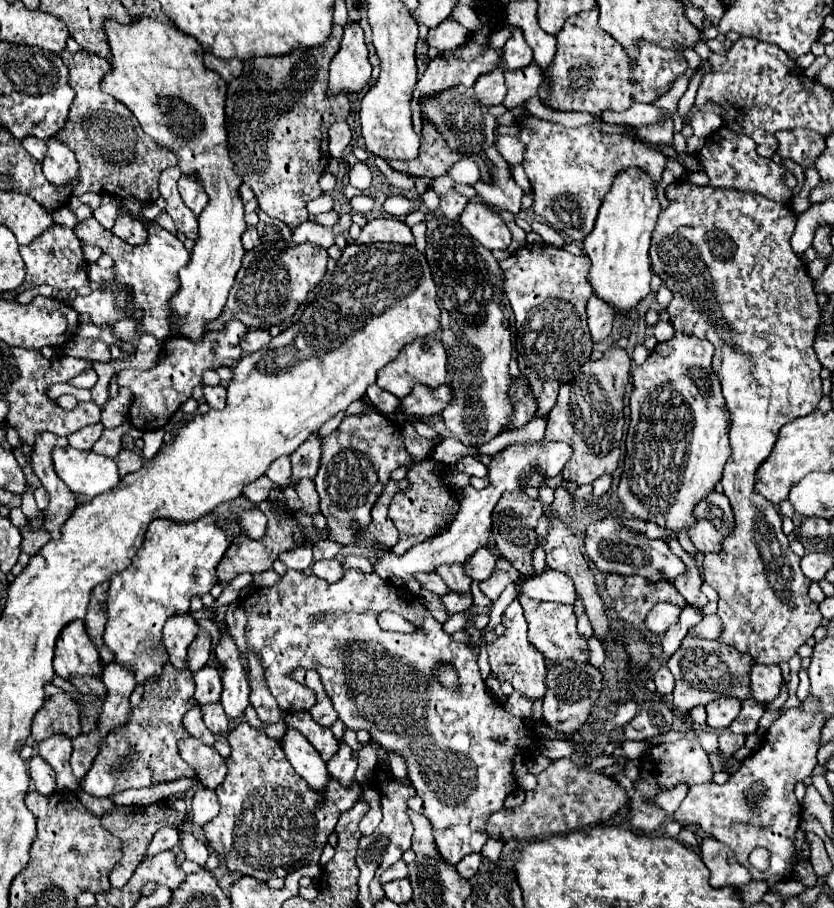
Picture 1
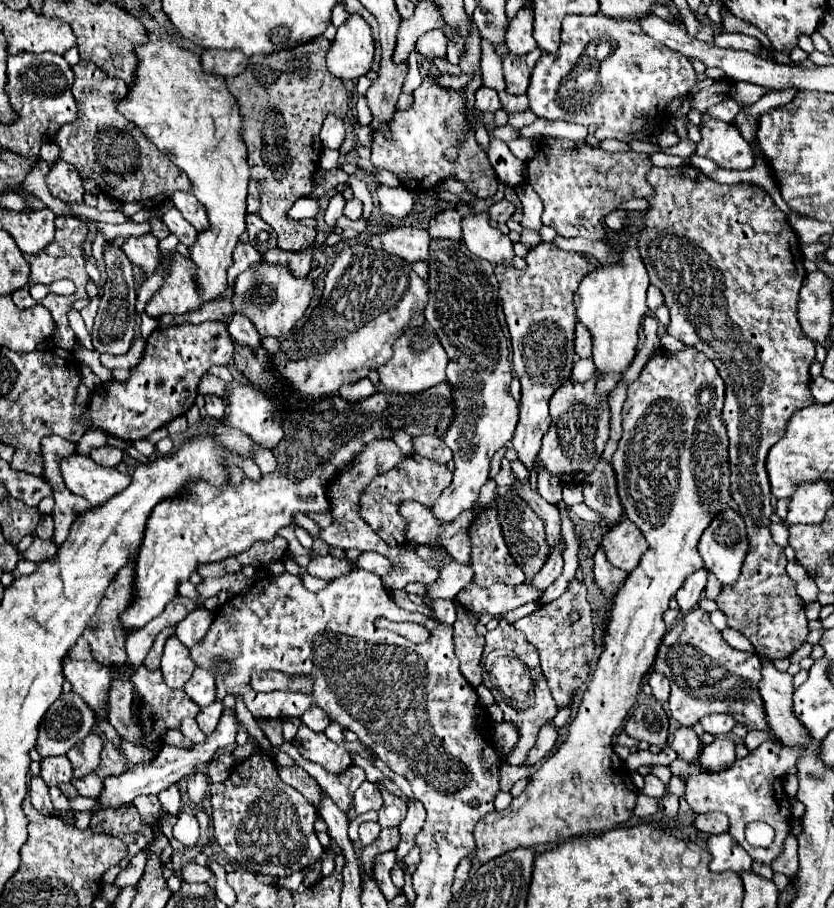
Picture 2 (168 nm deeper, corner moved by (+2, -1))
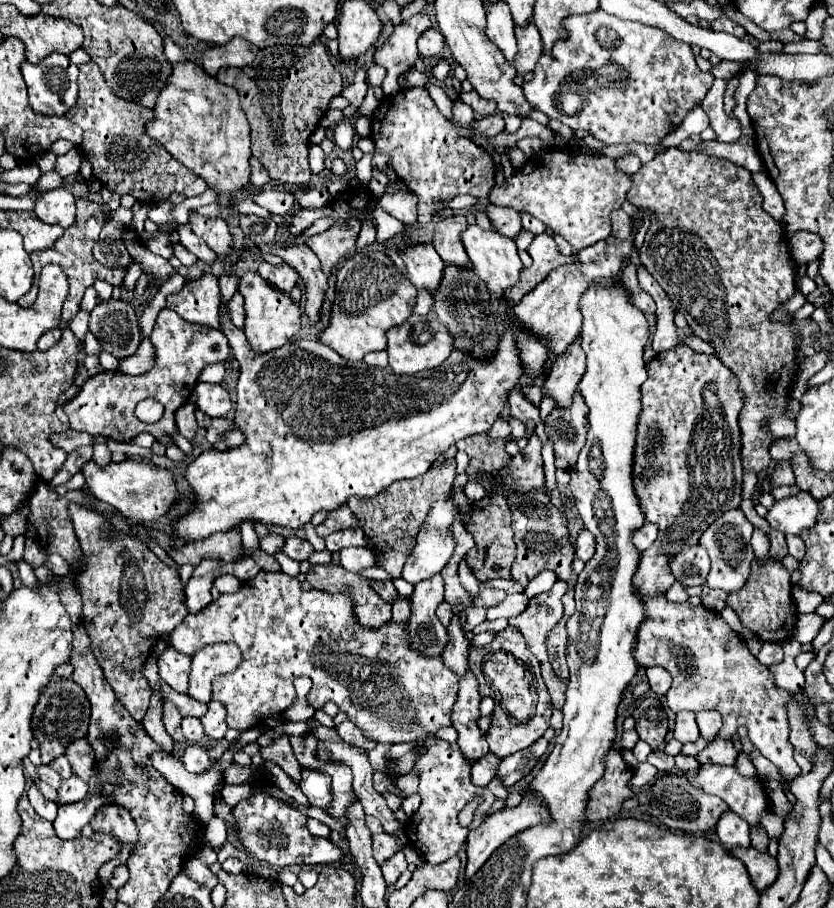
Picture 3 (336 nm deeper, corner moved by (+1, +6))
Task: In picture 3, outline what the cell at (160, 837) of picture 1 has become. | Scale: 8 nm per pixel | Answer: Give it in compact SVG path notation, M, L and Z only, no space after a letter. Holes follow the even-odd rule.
M120 864L120 866L114 870L114 876L112 876L112 880L110 880L110 886L118 890L118 888L122 888L122 886L128 882L128 878L130 878L128 866L126 866L126 864Z

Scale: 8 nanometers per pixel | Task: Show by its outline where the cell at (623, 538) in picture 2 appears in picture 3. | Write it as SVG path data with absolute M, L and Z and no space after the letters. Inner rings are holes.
M646 522L632 534L632 544L638 548L638 552L644 552L656 540L656 536L658 536L658 526Z

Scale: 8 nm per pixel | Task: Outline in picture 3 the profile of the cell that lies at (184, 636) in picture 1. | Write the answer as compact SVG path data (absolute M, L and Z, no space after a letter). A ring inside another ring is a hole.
M172 644L166 646L166 650L158 656L158 670L160 678L170 684L176 692L186 694L188 690L188 674L190 674L192 656L178 652Z

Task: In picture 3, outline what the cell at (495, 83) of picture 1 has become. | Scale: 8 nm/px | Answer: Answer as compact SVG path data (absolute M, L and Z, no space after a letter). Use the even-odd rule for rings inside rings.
M476 90L470 92L460 92L460 98L472 106L472 110L480 116L490 116L496 114L496 102L494 100L484 100Z

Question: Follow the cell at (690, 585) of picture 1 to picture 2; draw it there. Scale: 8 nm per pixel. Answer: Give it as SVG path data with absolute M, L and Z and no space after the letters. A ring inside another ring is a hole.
M701 607L689 611L667 631L657 649L653 671L669 677L669 711L681 725L695 725L705 715L729 713L735 723L745 725L749 731L759 729L773 735L765 721L763 701L757 689L761 681L761 661L757 653L733 649L709 621L709 613Z

